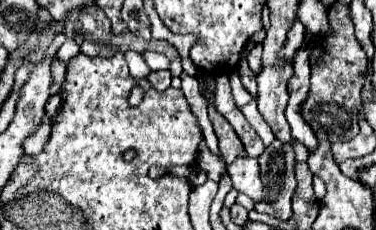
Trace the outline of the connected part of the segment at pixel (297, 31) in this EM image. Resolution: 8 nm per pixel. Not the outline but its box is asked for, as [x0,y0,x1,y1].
[279,20,305,62]

